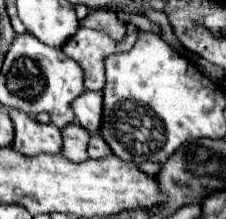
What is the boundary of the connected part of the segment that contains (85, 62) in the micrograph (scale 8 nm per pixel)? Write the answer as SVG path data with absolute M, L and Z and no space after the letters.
M79 27L77 33L65 41L61 51L75 59L83 69L85 89L103 89L103 59L111 53L127 51L135 43L135 31L129 31L123 41L115 41L103 31L93 31Z

